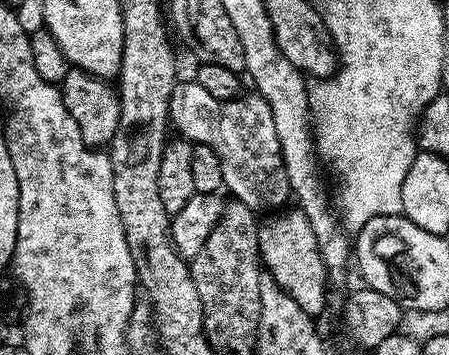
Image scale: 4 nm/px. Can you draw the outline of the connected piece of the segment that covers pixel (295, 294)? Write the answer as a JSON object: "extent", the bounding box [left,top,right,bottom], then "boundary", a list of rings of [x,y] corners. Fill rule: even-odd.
{"extent":[257,209,329,316],"boundary":[[[291,209],[291,211],[269,218],[266,222],[264,220],[258,226],[257,235],[260,262],[266,269],[268,276],[270,276],[285,293],[291,295],[297,305],[299,305],[303,311],[307,311],[309,316],[319,316],[318,314],[324,309],[327,299],[325,291],[327,287],[329,287],[328,269],[322,261],[321,252],[318,251],[318,240],[315,239],[315,233],[305,213],[298,209]]]}

